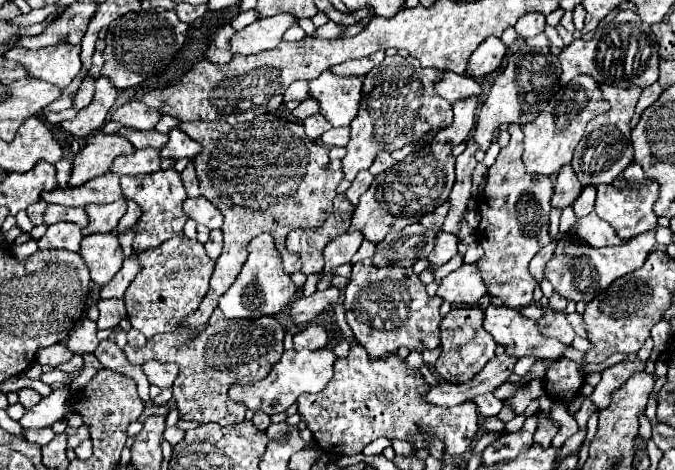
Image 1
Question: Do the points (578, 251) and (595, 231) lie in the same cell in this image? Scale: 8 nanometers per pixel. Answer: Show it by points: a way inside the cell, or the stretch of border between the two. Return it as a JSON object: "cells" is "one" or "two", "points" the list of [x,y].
{"cells":"two","points":[[569,232],[576,235],[581,241],[587,242],[587,245],[596,248],[622,245],[626,243],[626,240]]}

